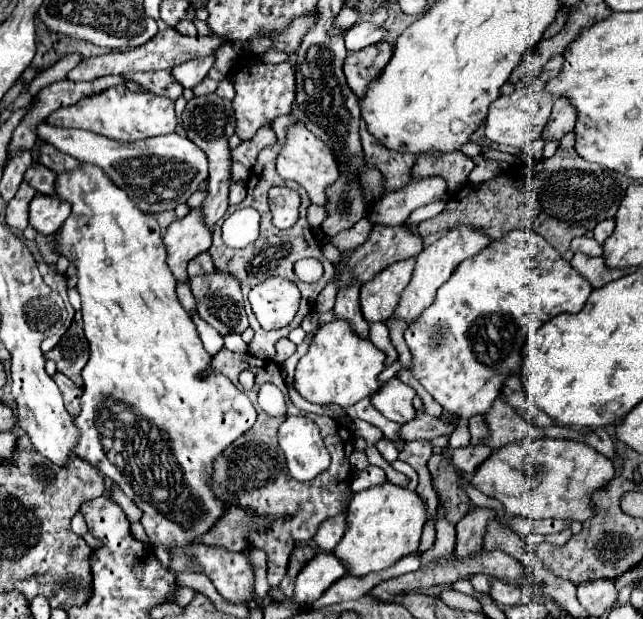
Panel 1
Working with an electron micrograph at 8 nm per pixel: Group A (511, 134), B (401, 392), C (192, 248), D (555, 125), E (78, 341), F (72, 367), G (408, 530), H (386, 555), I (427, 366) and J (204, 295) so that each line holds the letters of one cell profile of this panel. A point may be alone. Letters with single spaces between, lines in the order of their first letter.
A
B
C
D
E F
G H
I
J

